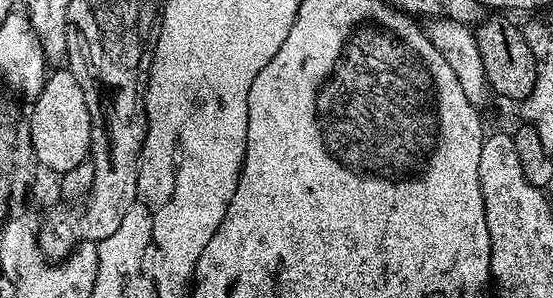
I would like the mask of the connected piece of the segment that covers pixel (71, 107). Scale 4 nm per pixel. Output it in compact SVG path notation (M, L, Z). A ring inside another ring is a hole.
M59 68L63 69L46 78L39 97L34 98L35 106L29 109L35 160L40 166L48 165L55 175L73 171L73 167L88 160L93 140L93 110L87 104L85 91L81 91L81 83L77 83L70 68Z

